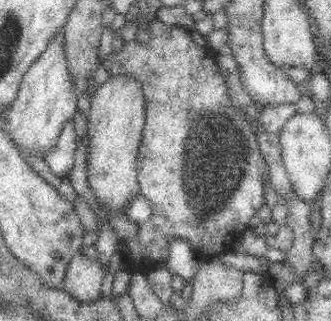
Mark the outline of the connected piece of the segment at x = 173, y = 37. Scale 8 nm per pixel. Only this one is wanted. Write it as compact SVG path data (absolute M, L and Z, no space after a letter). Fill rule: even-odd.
M154 19L149 25L149 34L149 41L147 41L147 43L141 44L137 42L137 40L124 42L124 46L120 51L111 52L102 62L102 65L110 76L124 73L124 75L128 75L128 77L138 79L144 99L145 123L142 129L140 148L138 149L137 182L139 182L140 193L149 201L151 216L146 222L139 225L140 231L135 237L120 242L126 246L128 253L125 254L125 259L123 259L125 265L123 265L123 269L119 271L127 271L127 273L129 273L130 289L133 273L143 273L143 275L147 277L149 272L155 271L155 267L157 267L159 263L167 262L169 247L175 239L187 239L187 241L191 243L194 251L205 251L205 247L207 247L207 253L211 251L211 253L219 256L221 249L223 249L223 245L225 245L225 243L231 243L233 239L239 239L241 235L244 235L249 227L250 219L256 215L257 211L259 211L263 205L266 205L263 189L265 189L267 179L270 179L269 168L260 152L258 139L255 138L255 132L251 130L247 124L247 120L243 118L239 110L233 106L229 96L230 92L227 91L228 87L226 86L226 81L224 80L223 74L218 69L217 63L215 63L215 61L207 61L205 49L203 49L203 47L197 47L197 44L195 44L191 38L191 33L183 28L169 26L166 25L165 22L162 23L158 21L158 19Z

